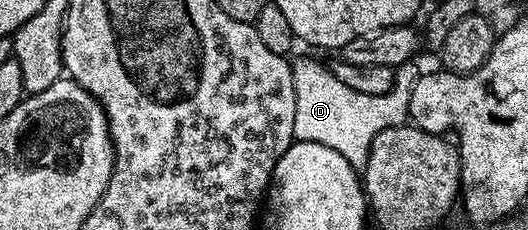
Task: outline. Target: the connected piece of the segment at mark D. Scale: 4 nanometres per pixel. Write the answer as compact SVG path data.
M304 56L301 60L293 59L292 77L294 78L294 137L306 142L322 142L338 150L346 162L357 170L366 166L370 146L382 130L399 124L409 123L410 90L414 90L416 77L422 68L416 62L401 64L392 77L392 88L386 94L358 94L350 86L334 78L331 67L319 64L316 60Z

